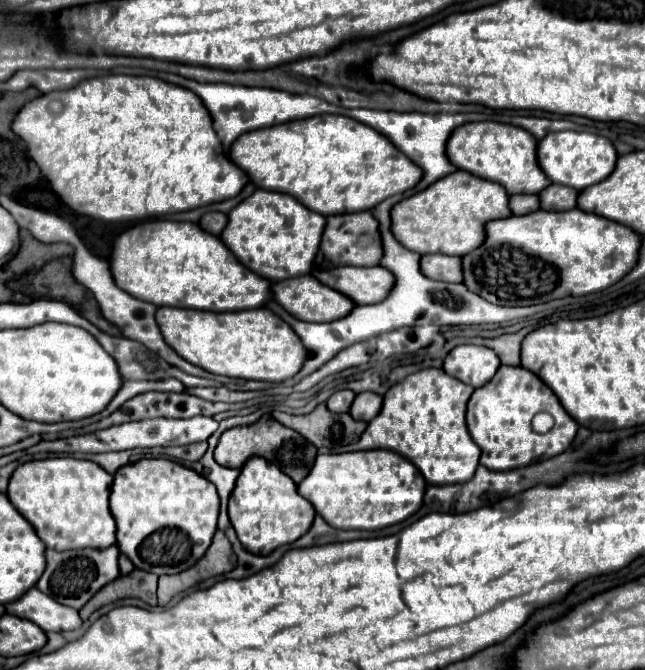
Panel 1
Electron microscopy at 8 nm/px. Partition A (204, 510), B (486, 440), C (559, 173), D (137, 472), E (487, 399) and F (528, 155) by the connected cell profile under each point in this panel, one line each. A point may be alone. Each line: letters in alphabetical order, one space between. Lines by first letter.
A D
B E
C
F

